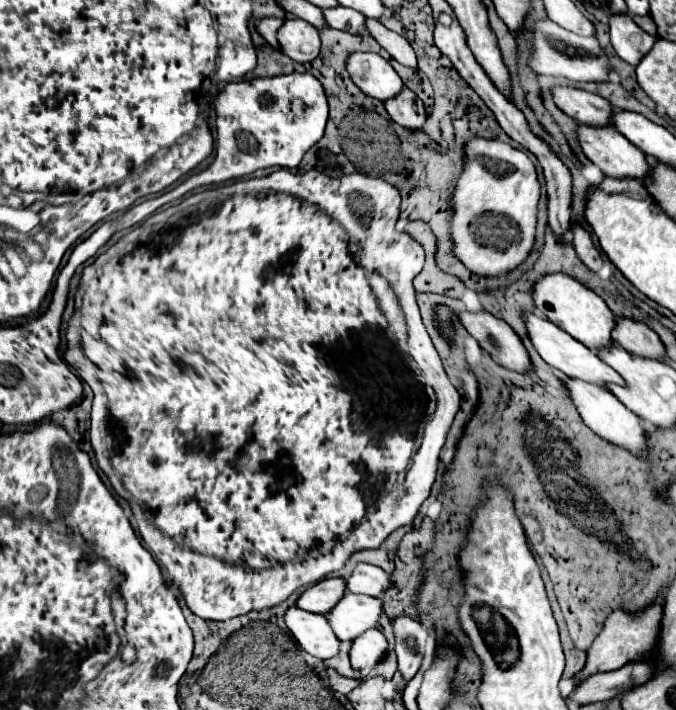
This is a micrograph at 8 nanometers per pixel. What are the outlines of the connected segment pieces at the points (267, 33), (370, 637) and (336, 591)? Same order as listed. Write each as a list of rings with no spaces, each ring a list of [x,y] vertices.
[[[266,17],[266,19],[256,21],[258,33],[260,33],[274,49],[280,49],[278,39],[276,39],[276,33],[278,33],[278,29],[282,27],[282,23],[284,23],[284,19],[274,19],[274,17]]]
[[[370,629],[358,639],[354,639],[352,649],[350,649],[350,661],[352,669],[360,671],[364,667],[376,667],[388,651],[388,641],[382,631]]]
[[[338,577],[338,579],[324,579],[316,585],[312,585],[310,589],[306,589],[300,599],[298,599],[298,607],[304,611],[312,611],[312,613],[330,613],[338,601],[346,595],[346,579]]]

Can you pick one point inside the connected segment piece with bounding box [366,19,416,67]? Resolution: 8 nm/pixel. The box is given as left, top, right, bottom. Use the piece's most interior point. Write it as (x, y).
(396, 45)

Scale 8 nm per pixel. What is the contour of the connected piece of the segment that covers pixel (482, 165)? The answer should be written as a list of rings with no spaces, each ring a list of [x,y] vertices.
[[[474,137],[466,143],[466,165],[458,179],[456,193],[452,195],[452,239],[454,253],[458,259],[476,275],[500,277],[520,267],[528,255],[536,249],[536,225],[538,225],[538,203],[540,203],[540,181],[532,159],[508,143],[486,141]]]

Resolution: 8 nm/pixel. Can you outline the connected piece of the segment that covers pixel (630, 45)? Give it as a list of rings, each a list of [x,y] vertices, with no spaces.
[[[628,13],[610,15],[608,25],[616,55],[630,65],[636,65],[638,59],[642,59],[642,55],[646,55],[646,51],[650,51],[650,47],[656,43],[656,37],[642,31]]]

